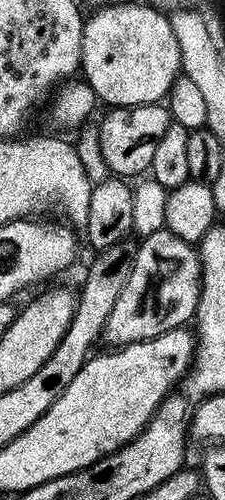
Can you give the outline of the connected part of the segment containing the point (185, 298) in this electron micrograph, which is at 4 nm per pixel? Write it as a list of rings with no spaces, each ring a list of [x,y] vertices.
[[[166,228],[144,237],[139,243],[123,291],[104,322],[101,338],[109,348],[152,341],[165,331],[184,327],[197,311],[202,272],[198,249]]]

